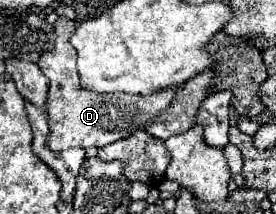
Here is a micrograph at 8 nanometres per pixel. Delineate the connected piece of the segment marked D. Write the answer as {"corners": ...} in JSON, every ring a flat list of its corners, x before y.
{"corners":[[60,16,54,22,54,34,56,34,54,48,50,52,44,52,38,60,40,70,50,80,50,88,46,96,46,106,48,106,46,114,48,114,48,126,50,126,48,148,54,152,68,150,74,146,102,148,110,142,116,142,132,134,134,130,144,128,152,120,152,114,166,110,168,102,172,100,172,94,180,90,178,86,178,88,168,88,156,94,148,94,148,96,130,96,122,92,98,94,90,90,80,90,80,84,78,84,80,80,76,76,76,50,68,42,74,30,76,30,76,22,70,22,68,18]]}

